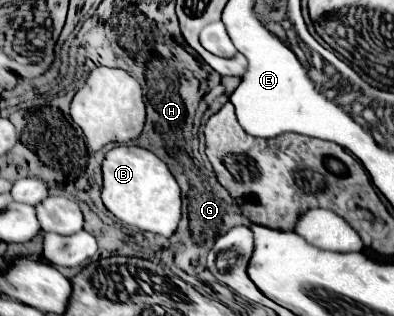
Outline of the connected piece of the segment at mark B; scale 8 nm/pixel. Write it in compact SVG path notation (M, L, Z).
M119 145L107 151L103 161L105 207L129 227L171 237L181 219L181 189L169 167L151 151L137 145Z

